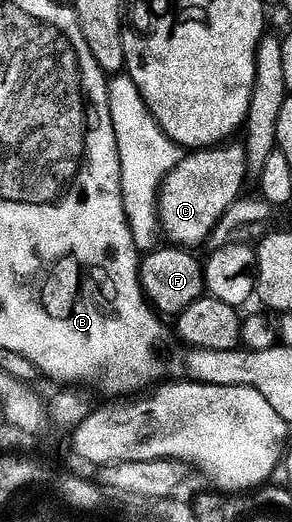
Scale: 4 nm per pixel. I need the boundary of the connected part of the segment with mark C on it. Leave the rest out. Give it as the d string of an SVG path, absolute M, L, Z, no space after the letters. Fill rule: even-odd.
M229 145L227 147L228 154L223 154L223 149L212 148L207 152L192 152L183 159L183 168L177 168L164 179L164 185L160 193L160 201L158 209L160 211L160 228L163 237L167 239L171 245L177 248L196 248L192 246L203 247L207 243L208 238L212 234L212 230L219 223L220 218L234 203L241 199L245 193L244 181L250 178L248 173L248 157L244 151L243 145ZM184 169L196 170L196 182L192 178L188 178L188 174Z

